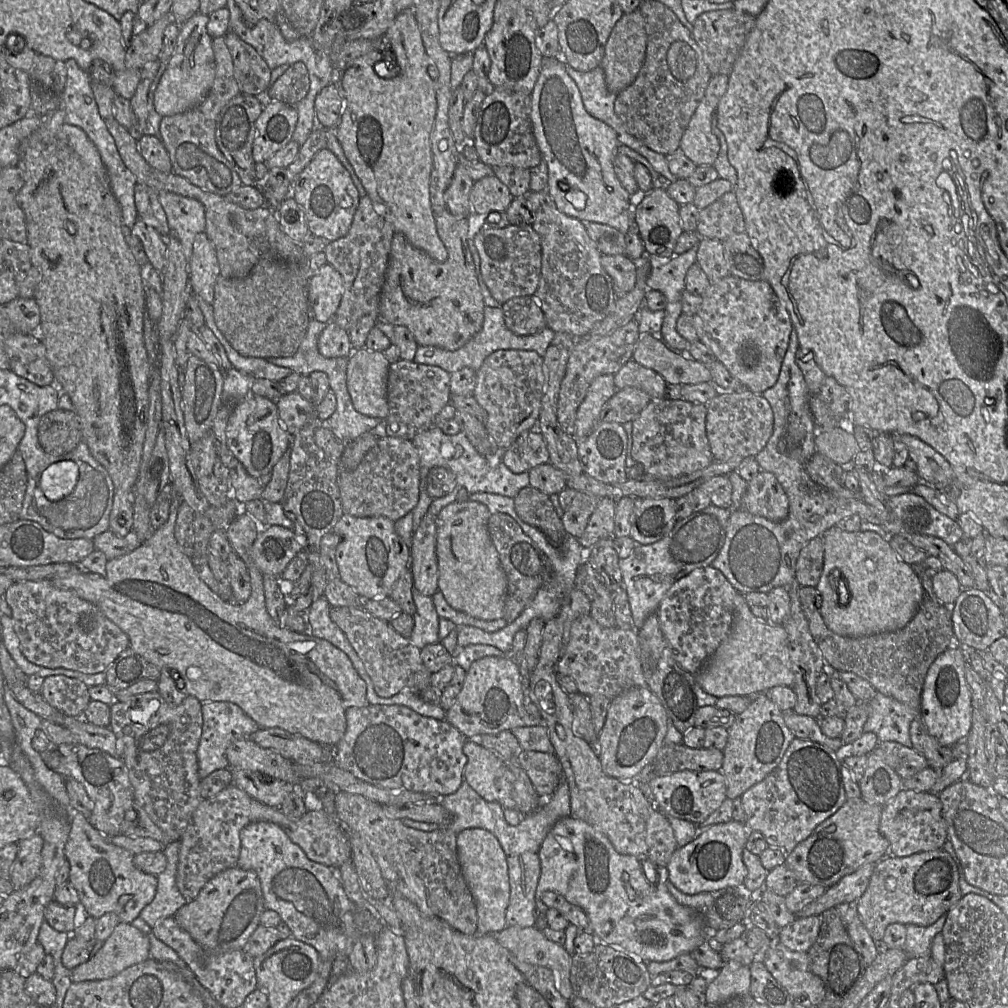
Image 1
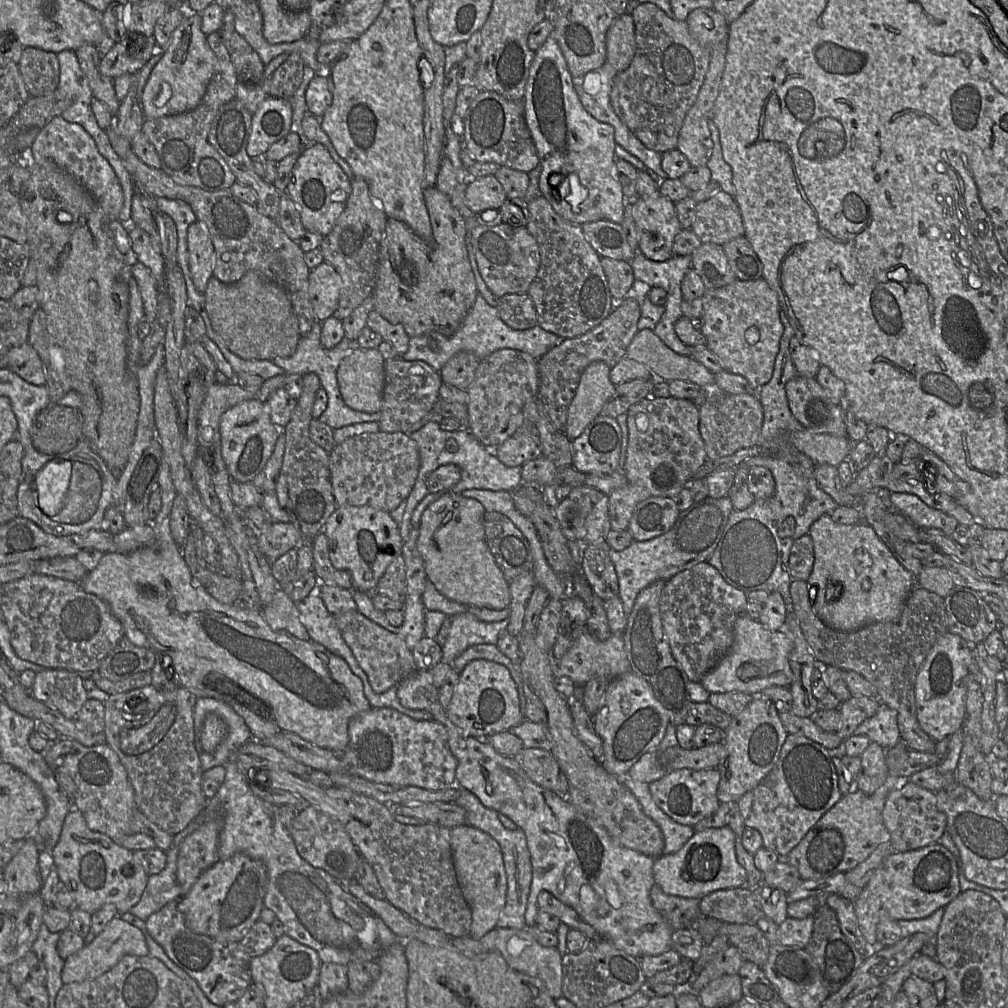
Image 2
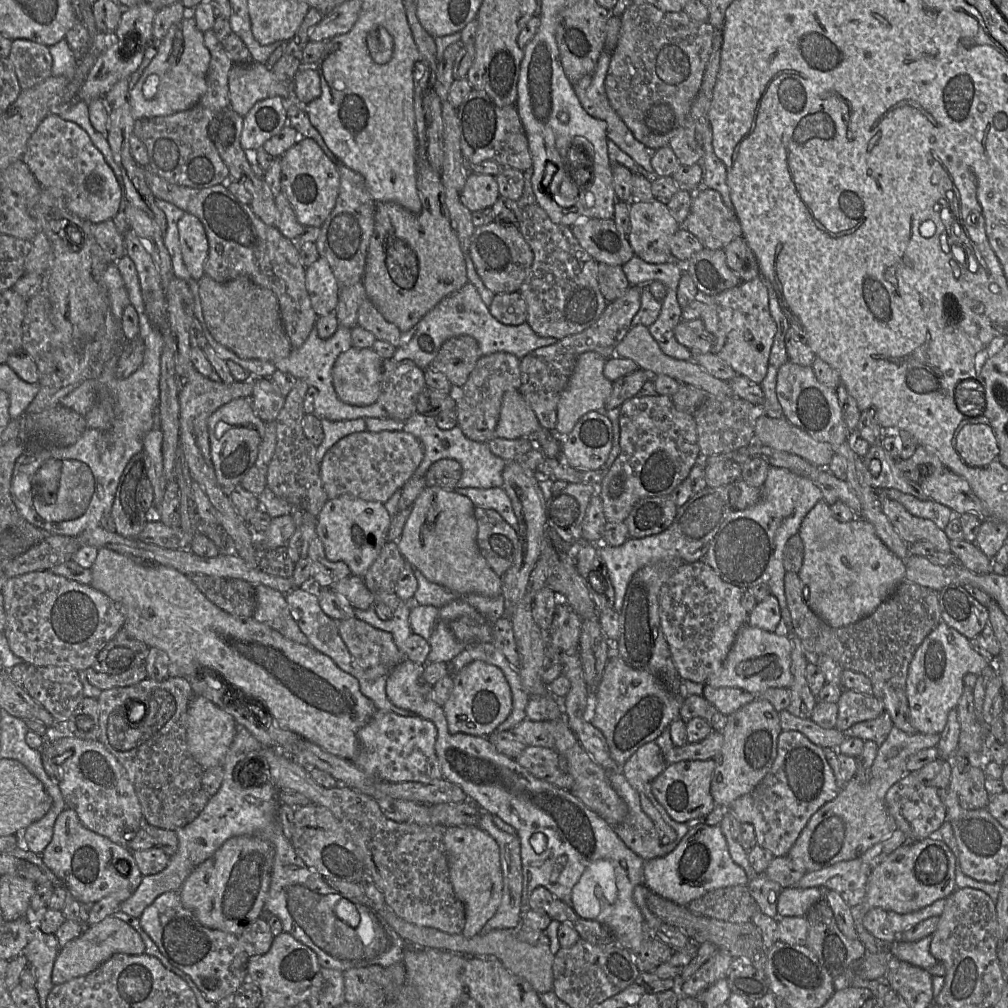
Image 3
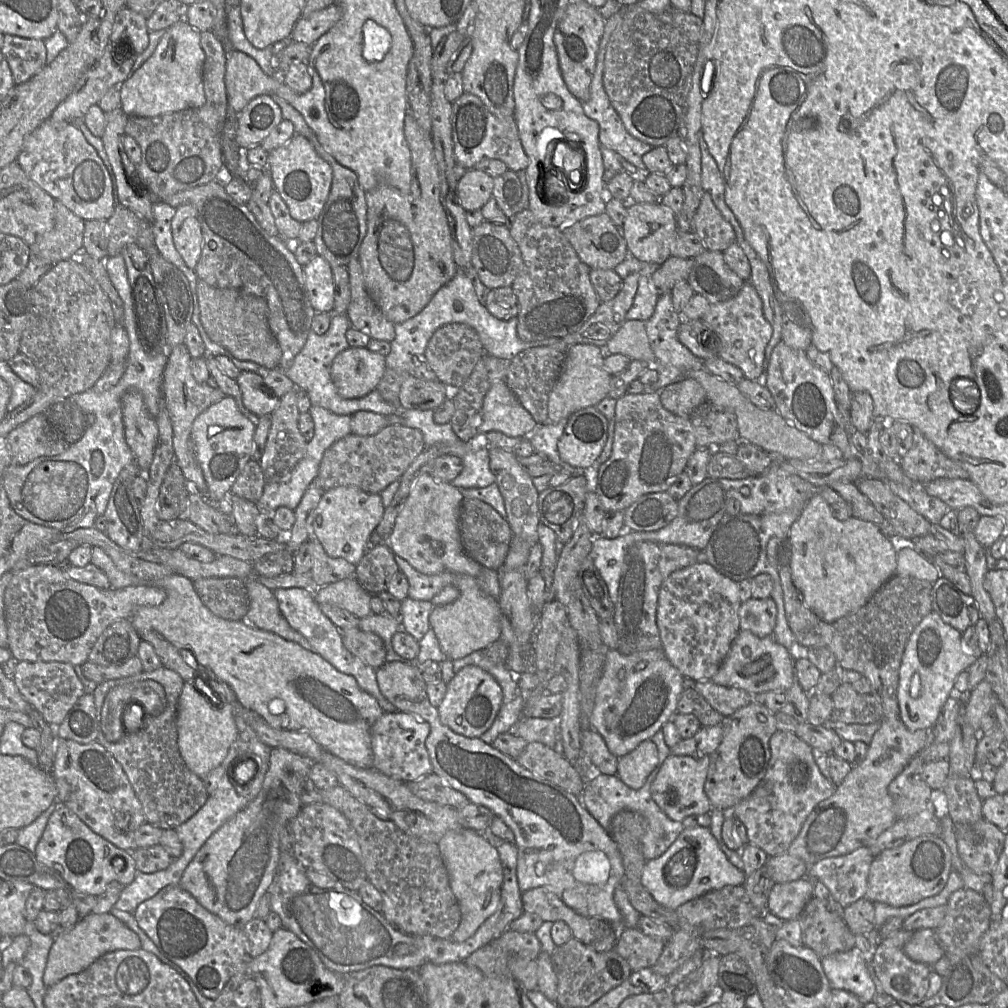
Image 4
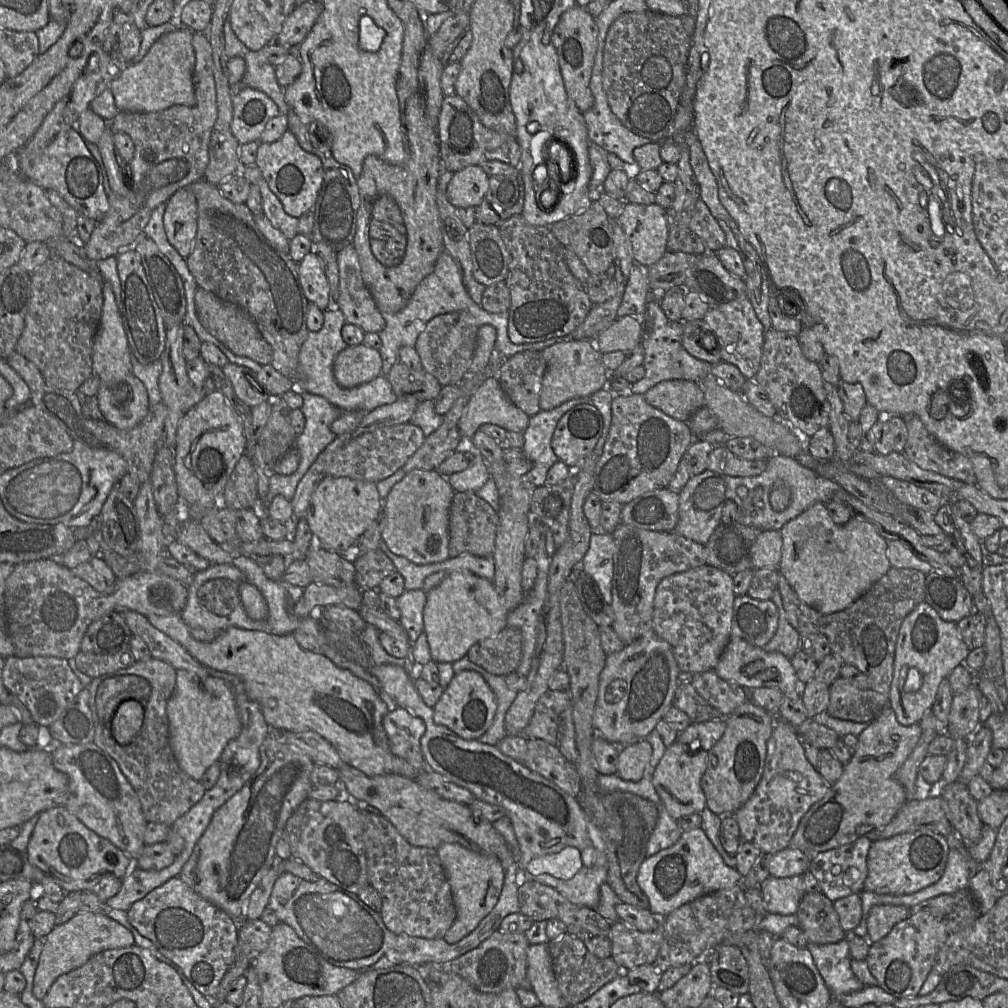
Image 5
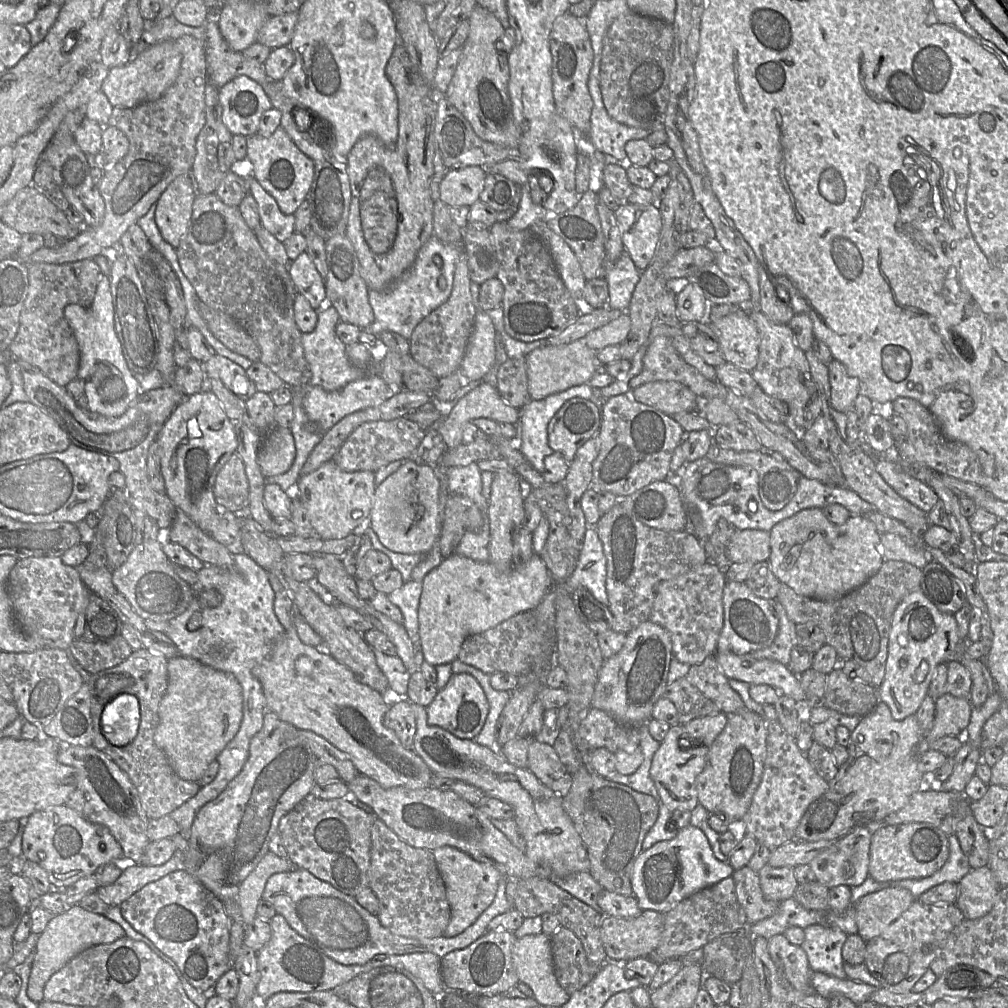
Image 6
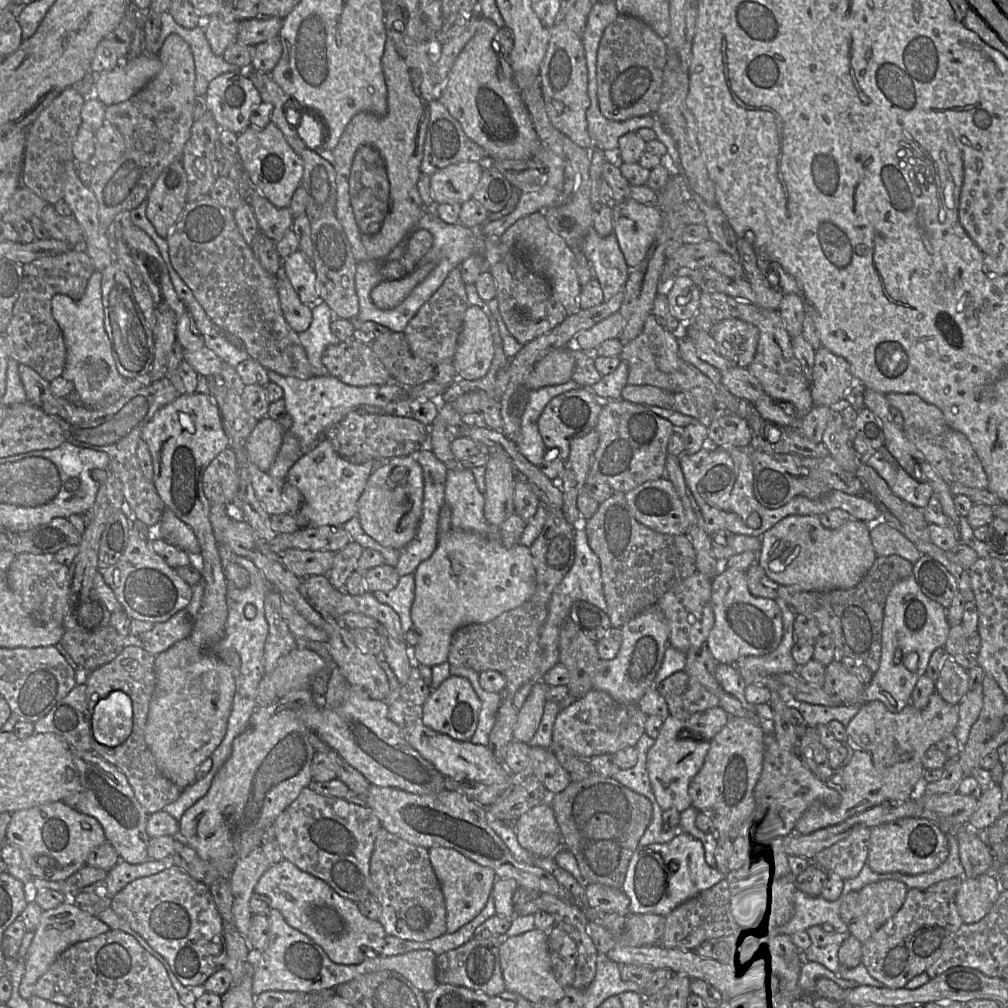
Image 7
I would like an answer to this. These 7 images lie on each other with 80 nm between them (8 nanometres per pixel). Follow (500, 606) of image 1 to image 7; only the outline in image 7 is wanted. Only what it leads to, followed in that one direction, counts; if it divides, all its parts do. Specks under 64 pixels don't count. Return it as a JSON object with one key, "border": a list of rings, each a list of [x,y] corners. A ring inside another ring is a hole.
{"border":[[[411,455],[390,458],[388,463],[375,471],[368,478],[358,500],[357,517],[364,531],[378,543],[397,550],[403,549],[416,536],[422,518],[424,497],[424,479],[421,465]]]}

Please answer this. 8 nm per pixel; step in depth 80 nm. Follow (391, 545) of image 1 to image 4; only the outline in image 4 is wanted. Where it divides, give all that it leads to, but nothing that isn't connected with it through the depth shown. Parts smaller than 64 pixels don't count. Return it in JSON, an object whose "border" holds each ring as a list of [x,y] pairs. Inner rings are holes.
{"border":[[[339,486],[324,491],[314,512],[312,539],[322,545],[328,556],[343,558],[356,566],[370,547],[370,537],[384,511],[380,494],[366,493],[351,486]]]}

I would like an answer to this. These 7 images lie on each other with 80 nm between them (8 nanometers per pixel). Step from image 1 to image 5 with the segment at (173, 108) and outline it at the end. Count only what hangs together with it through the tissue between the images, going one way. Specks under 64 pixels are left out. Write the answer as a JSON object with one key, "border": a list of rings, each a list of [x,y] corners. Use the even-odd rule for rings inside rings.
{"border":[[[185,26],[165,33],[154,42],[140,62],[128,65],[110,83],[109,89],[114,95],[118,110],[125,112],[157,112],[174,105],[193,107],[196,104],[193,84],[196,61],[192,45],[193,33],[194,31]]]}

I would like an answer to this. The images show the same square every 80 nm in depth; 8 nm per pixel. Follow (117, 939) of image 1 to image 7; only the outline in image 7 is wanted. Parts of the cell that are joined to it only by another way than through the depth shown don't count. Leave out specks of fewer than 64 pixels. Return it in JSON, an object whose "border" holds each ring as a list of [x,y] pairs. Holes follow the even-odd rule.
{"border":[[[64,903],[54,909],[43,911],[24,960],[25,973],[19,986],[20,995],[29,1000],[34,995],[34,986],[37,980],[67,948],[75,943],[92,939],[109,930],[111,930],[110,927],[97,916],[84,912],[74,903]]]}

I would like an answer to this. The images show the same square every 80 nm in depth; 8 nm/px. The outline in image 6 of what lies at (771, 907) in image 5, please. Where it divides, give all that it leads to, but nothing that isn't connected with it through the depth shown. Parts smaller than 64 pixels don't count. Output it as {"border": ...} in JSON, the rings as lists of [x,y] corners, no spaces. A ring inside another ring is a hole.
{"border":[[[767,863],[758,874],[762,893],[767,900],[780,904],[793,898],[797,881],[792,868],[773,868]]]}

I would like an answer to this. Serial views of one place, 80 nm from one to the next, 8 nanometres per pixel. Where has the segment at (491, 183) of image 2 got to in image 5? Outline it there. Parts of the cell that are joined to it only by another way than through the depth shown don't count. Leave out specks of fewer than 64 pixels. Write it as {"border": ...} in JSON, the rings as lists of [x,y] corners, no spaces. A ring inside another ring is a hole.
{"border":[[[479,165],[454,172],[446,187],[449,202],[455,207],[478,206],[489,188],[489,176]]]}

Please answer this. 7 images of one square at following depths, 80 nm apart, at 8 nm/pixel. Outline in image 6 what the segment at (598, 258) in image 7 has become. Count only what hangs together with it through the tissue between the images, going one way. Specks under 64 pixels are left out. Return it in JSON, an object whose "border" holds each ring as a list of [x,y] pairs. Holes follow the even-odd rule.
{"border":[[[625,250],[613,264],[607,264],[606,260],[602,275],[608,283],[609,308],[626,312],[640,273]]]}

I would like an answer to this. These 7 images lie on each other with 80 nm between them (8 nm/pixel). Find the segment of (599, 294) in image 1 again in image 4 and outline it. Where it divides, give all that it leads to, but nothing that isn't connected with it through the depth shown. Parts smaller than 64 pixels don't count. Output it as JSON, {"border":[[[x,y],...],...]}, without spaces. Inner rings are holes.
{"border":[[[529,209],[516,213],[508,229],[522,257],[522,267],[511,284],[518,299],[518,337],[530,342],[577,331],[601,303],[590,281],[590,267],[580,260],[561,228],[540,223]]]}

